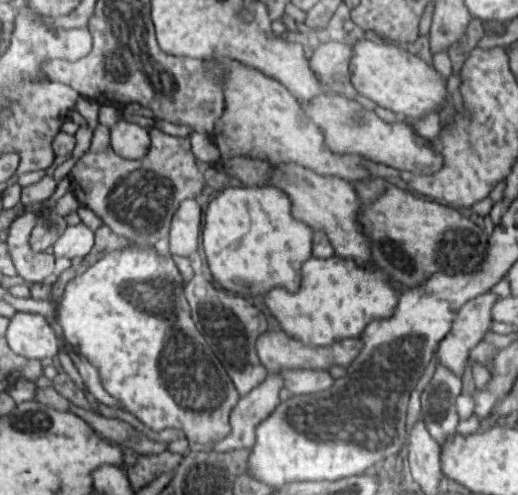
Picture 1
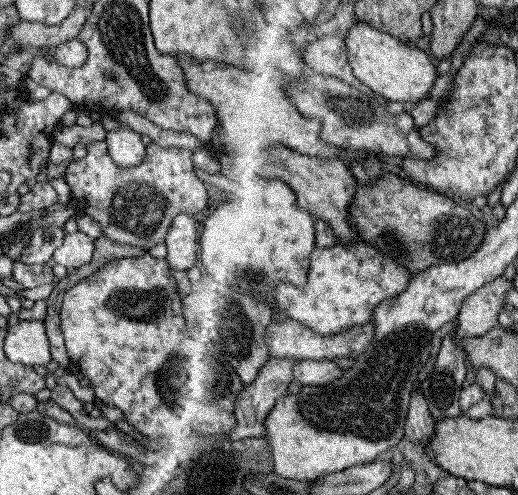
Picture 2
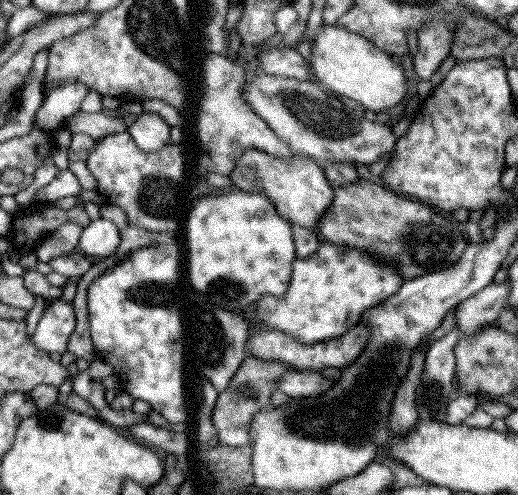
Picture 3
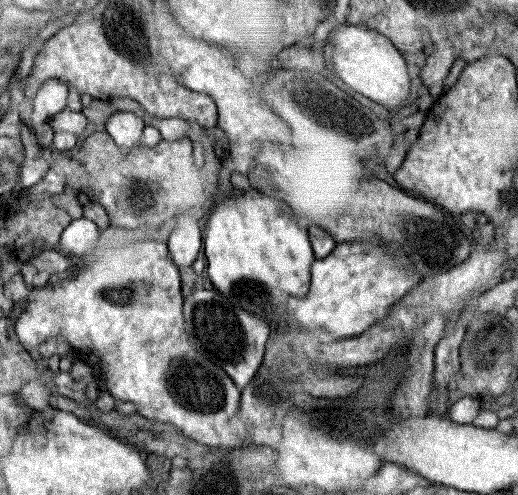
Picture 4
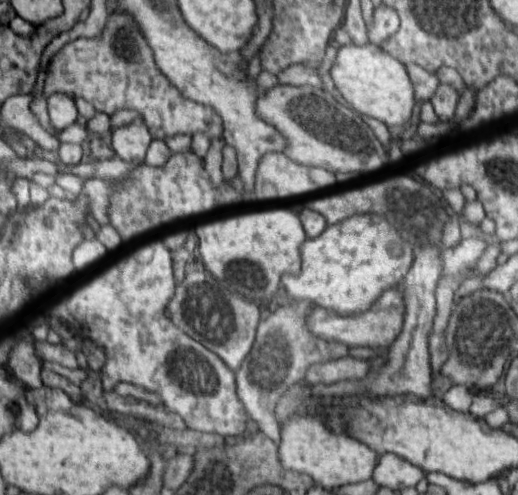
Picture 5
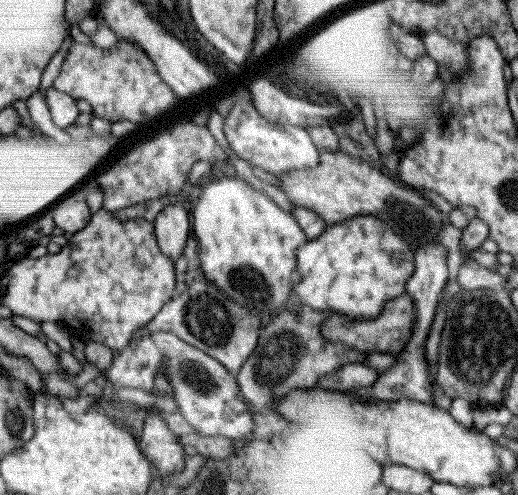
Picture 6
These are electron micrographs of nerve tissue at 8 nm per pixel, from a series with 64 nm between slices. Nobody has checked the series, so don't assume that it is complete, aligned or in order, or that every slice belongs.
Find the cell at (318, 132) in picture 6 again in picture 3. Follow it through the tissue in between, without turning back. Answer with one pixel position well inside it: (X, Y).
(339, 174)

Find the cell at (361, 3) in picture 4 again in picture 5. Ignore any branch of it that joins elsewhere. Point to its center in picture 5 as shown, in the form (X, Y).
(386, 23)

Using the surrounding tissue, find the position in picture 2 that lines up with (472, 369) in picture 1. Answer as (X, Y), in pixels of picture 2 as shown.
(475, 359)

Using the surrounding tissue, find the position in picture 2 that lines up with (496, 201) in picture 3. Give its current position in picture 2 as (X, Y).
(510, 191)

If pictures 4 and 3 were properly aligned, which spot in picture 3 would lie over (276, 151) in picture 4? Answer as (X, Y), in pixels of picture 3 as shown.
(256, 151)

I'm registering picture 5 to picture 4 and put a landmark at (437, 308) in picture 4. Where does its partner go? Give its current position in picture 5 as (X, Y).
(430, 291)

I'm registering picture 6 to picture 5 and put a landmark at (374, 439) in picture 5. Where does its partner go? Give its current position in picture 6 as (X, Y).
(377, 446)

